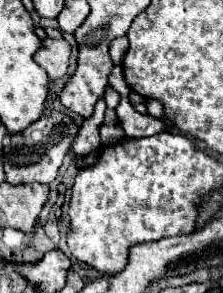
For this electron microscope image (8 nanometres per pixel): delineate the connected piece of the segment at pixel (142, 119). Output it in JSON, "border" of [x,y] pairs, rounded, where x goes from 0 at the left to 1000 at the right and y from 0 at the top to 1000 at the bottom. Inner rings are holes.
{"border":[[[529,290],[529,311],[547,324],[538,358],[520,365],[520,392],[538,399],[529,433],[547,433],[547,447],[556,447],[556,461],[574,474],[673,468],[673,461],[700,461],[700,454],[717,454],[717,447],[744,440],[735,420],[717,420],[709,406],[601,379],[601,365],[574,352],[574,317],[583,317],[574,297],[565,297],[565,311],[547,311],[547,290]]]}

